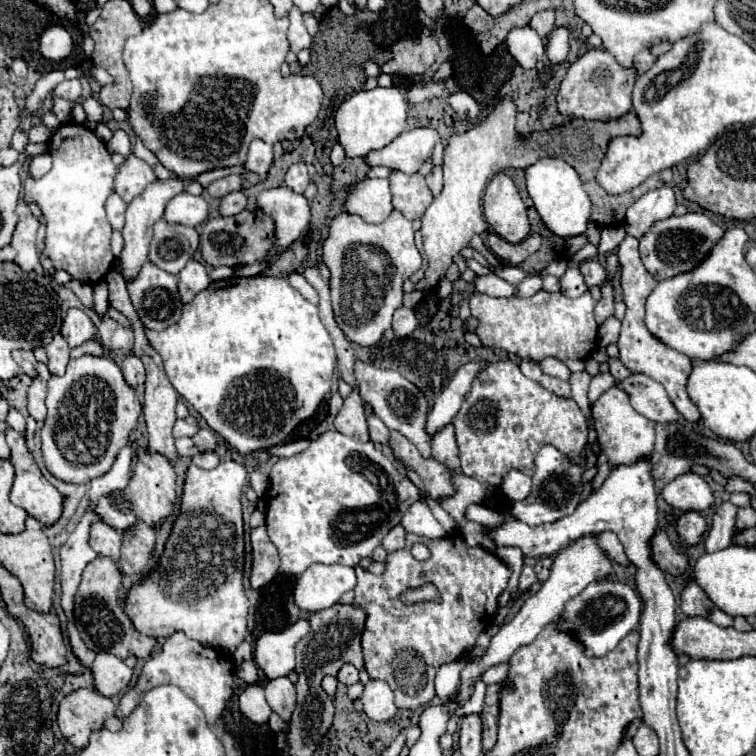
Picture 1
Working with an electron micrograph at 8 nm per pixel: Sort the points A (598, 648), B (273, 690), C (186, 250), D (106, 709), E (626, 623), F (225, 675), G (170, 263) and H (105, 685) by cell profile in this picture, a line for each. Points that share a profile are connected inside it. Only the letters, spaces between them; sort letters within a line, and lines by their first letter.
A E
B
C G
D
F
H

